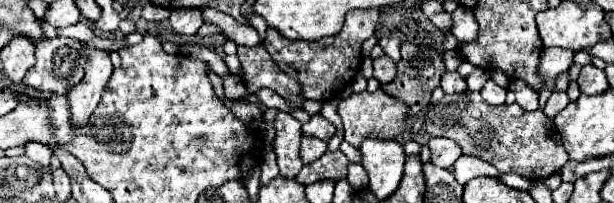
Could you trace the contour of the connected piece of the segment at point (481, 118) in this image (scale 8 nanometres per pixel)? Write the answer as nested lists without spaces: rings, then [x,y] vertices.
[[[476,91],[444,95],[440,103],[430,103],[424,111],[424,129],[430,137],[452,139],[462,147],[464,155],[474,155],[502,173],[518,173],[530,181],[550,177],[568,161],[552,119],[548,119],[540,109],[528,113],[518,103],[494,107]]]

